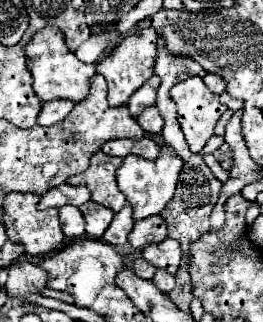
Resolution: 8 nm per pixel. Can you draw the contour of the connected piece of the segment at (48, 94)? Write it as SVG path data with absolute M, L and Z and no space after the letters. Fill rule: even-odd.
M45 27L43 31L35 33L33 39L25 45L25 53L29 57L29 71L33 75L33 89L41 103L53 101L53 99L69 99L73 103L79 103L87 97L91 79L95 77L95 65L83 63L71 53L63 41L61 29L57 27Z

